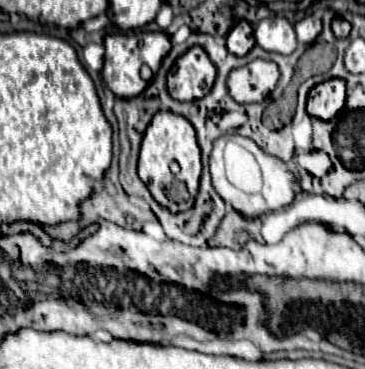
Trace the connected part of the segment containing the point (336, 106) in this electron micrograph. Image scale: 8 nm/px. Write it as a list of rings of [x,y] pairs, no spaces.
[[[328,78],[310,90],[306,112],[314,118],[330,120],[344,108],[344,100],[346,100],[344,80]]]

